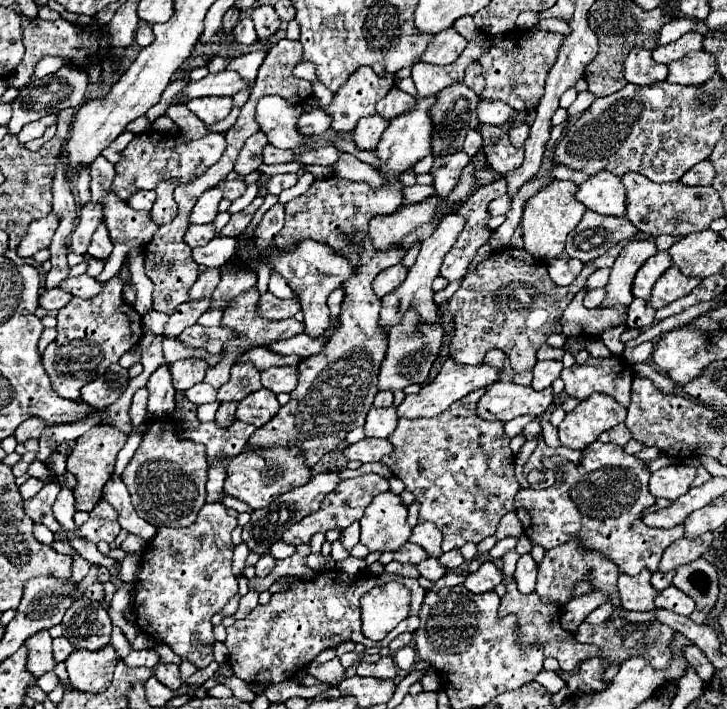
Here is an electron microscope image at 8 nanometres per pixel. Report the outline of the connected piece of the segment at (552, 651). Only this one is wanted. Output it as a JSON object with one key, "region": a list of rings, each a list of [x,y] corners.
{"region":[[[510,581],[508,583],[508,589],[506,589],[506,595],[498,607],[498,613],[500,617],[506,617],[506,615],[516,615],[518,617],[518,643],[522,645],[542,645],[544,649],[544,655],[546,657],[554,657],[558,663],[560,663],[560,669],[570,673],[578,667],[578,663],[586,661],[588,657],[598,657],[600,655],[600,649],[594,647],[594,645],[578,645],[574,633],[568,633],[562,629],[560,625],[560,615],[562,615],[562,609],[556,605],[544,605],[540,601],[540,597],[536,593],[530,593],[530,595],[522,595],[518,589],[516,589],[516,583]]]}

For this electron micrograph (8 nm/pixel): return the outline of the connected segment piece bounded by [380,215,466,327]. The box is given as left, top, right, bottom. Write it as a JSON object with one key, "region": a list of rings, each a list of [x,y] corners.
{"region":[[[448,215],[446,219],[440,221],[440,225],[436,227],[436,231],[422,241],[422,249],[420,249],[420,255],[416,259],[416,263],[410,267],[408,271],[408,277],[404,279],[404,283],[390,295],[382,297],[382,311],[380,311],[380,325],[382,327],[392,327],[396,323],[402,321],[404,313],[408,309],[416,309],[420,313],[420,317],[426,321],[426,323],[432,323],[436,319],[436,303],[432,301],[432,281],[438,277],[438,271],[440,271],[440,265],[442,265],[442,259],[444,255],[450,251],[450,247],[456,243],[458,235],[462,233],[462,227],[464,227],[464,219],[460,215]]]}

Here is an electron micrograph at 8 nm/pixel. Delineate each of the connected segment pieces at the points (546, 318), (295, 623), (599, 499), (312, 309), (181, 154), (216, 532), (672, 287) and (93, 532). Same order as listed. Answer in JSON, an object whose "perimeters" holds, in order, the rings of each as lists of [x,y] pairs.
{"perimeters":[[[[524,249],[496,251],[484,259],[478,273],[468,275],[462,287],[450,297],[448,311],[454,315],[456,333],[450,343],[450,357],[464,365],[480,365],[490,349],[502,349],[516,373],[528,371],[536,363],[538,347],[552,335],[560,333],[560,317],[574,295],[584,287],[594,267],[584,267],[572,285],[556,285],[544,261],[534,259]]],[[[330,569],[324,573],[318,573],[314,579],[302,581],[294,579],[290,581],[288,589],[274,593],[268,605],[258,605],[246,619],[236,621],[228,629],[228,661],[232,665],[232,671],[236,677],[240,677],[246,683],[262,683],[272,685],[286,679],[292,679],[296,671],[306,669],[320,651],[334,649],[344,641],[362,643],[364,647],[388,647],[392,639],[396,639],[400,633],[414,633],[420,627],[418,611],[422,607],[422,601],[426,597],[426,591],[420,587],[418,579],[406,579],[398,577],[402,585],[406,585],[412,591],[412,613],[408,619],[400,623],[386,639],[382,641],[370,641],[360,631],[360,597],[368,593],[376,585],[384,585],[390,579],[396,579],[396,575],[348,575],[338,569]]],[[[594,441],[588,445],[578,463],[562,457],[544,457],[544,467],[562,469],[566,481],[558,481],[552,487],[542,490],[521,489],[514,499],[514,511],[524,527],[524,535],[546,551],[578,539],[584,549],[592,549],[608,557],[618,565],[620,573],[638,575],[642,569],[650,573],[658,571],[664,549],[676,539],[684,537],[684,527],[652,529],[646,527],[644,509],[656,503],[656,497],[648,491],[650,473],[644,461],[628,455],[614,443]]],[[[308,239],[308,241],[302,241],[298,245],[298,249],[292,251],[292,253],[278,251],[276,247],[272,247],[268,261],[270,261],[272,269],[278,271],[286,279],[290,289],[300,297],[304,321],[306,321],[304,333],[310,335],[310,337],[324,335],[326,327],[330,327],[330,311],[328,311],[326,299],[334,289],[342,287],[342,283],[354,275],[354,267],[348,263],[348,259],[330,251],[328,245],[322,245],[318,241]]],[[[148,129],[140,135],[136,135],[130,141],[130,147],[122,151],[122,157],[116,165],[116,179],[114,187],[110,191],[116,191],[118,197],[128,203],[130,195],[142,189],[154,189],[160,181],[170,181],[178,179],[178,183],[190,183],[198,175],[206,173],[210,165],[214,165],[226,149],[226,139],[220,133],[208,133],[202,139],[196,141],[184,141],[178,133],[174,131],[156,131]]],[[[206,503],[192,525],[182,529],[160,527],[142,553],[142,569],[138,581],[134,583],[134,609],[138,627],[146,635],[166,643],[178,657],[194,663],[198,669],[204,669],[214,661],[212,647],[216,639],[210,623],[212,615],[216,615],[238,593],[238,581],[232,573],[234,543],[231,533],[236,525],[236,519],[228,515],[222,503]]],[[[672,265],[672,267],[656,281],[656,285],[654,285],[654,289],[652,289],[652,299],[648,301],[648,305],[650,305],[652,309],[662,309],[662,307],[666,307],[668,303],[672,303],[672,301],[688,295],[694,287],[700,285],[700,281],[702,281],[702,279],[698,279],[698,277],[686,277],[686,275],[682,275],[682,273],[678,271],[678,267]]],[[[106,501],[96,503],[96,507],[90,513],[90,519],[76,529],[78,537],[84,537],[86,541],[92,543],[100,543],[100,541],[114,543],[118,533],[120,533],[120,525],[118,525],[116,511]]]]}

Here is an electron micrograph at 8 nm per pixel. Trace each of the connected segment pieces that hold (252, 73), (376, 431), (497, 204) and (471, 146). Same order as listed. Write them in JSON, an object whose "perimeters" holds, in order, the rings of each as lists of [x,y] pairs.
{"perimeters":[[[[260,45],[260,49],[252,51],[252,53],[248,53],[248,55],[234,58],[228,57],[229,64],[227,69],[240,73],[240,75],[242,75],[246,81],[250,81],[250,85],[252,85],[254,79],[256,79],[258,67],[260,67],[262,61],[264,61],[266,51],[268,51],[268,47],[266,47],[266,45]]],[[[390,405],[390,407],[372,407],[368,417],[366,417],[366,437],[382,437],[386,439],[394,429],[396,429],[396,423],[398,423],[398,415],[396,415],[396,407]]],[[[506,195],[494,199],[494,201],[488,205],[488,211],[490,211],[492,217],[496,217],[496,215],[506,215],[508,209],[510,209],[510,199],[508,199]]],[[[472,129],[472,131],[466,135],[466,139],[464,139],[464,151],[466,151],[470,157],[474,157],[474,155],[480,151],[480,147],[482,147],[482,135],[480,135],[476,129]]]]}

